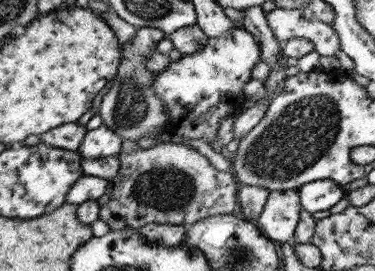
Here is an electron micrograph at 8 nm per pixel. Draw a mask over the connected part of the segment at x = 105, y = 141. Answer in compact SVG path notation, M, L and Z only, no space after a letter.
M101 125L94 130L86 132L78 152L85 159L102 159L108 156L116 156L121 151L123 140L111 129Z

